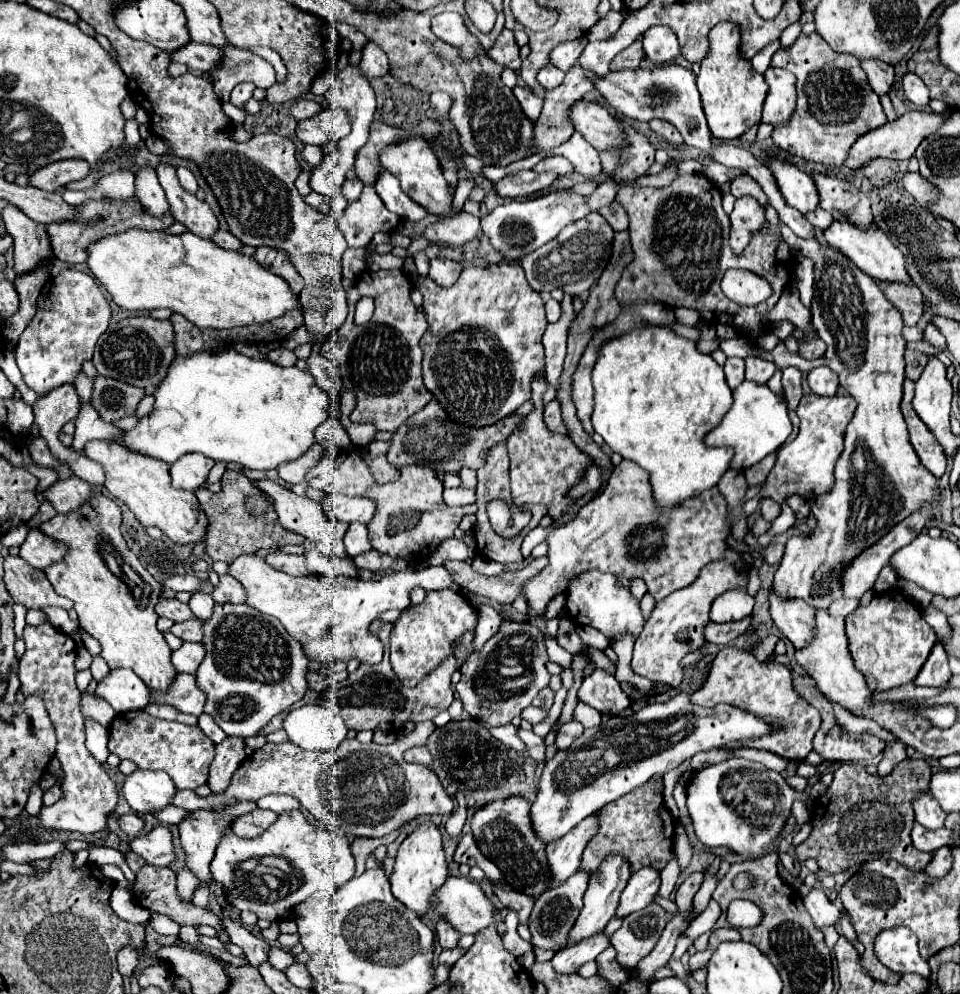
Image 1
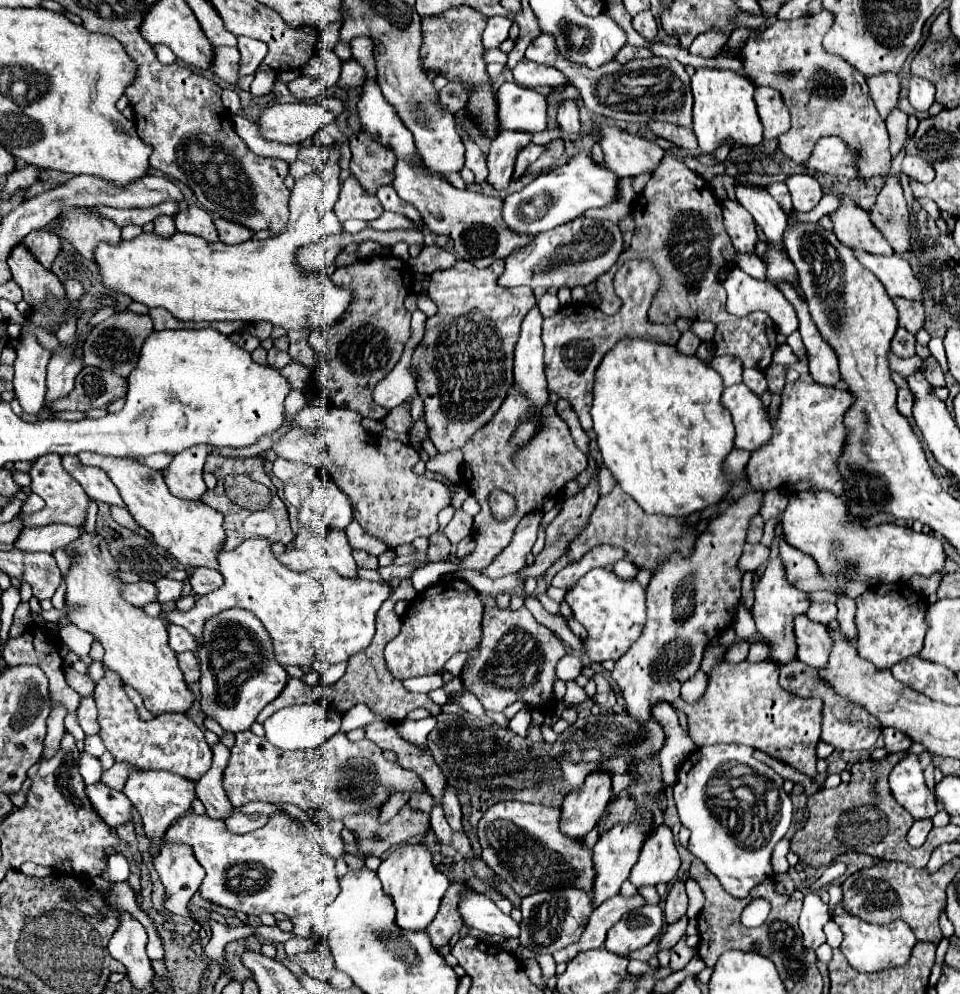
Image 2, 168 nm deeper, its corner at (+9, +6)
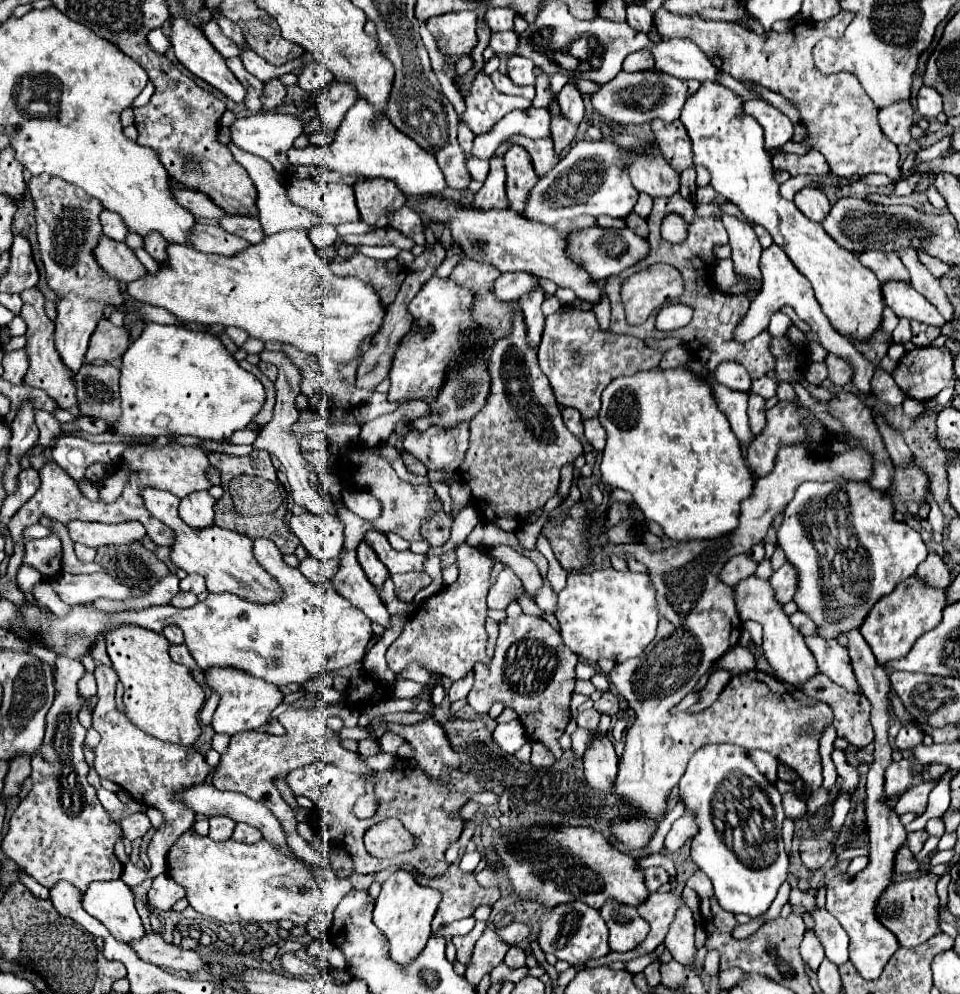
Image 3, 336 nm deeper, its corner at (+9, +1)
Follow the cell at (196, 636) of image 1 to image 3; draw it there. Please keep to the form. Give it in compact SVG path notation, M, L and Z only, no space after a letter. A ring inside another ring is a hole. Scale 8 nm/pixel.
M179 592L179 594L171 600L171 604L173 604L175 608L191 608L191 606L197 604L197 596L191 594L191 592Z

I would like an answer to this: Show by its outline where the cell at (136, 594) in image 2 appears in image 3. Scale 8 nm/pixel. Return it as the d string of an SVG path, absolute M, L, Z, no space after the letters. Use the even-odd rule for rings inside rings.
M61 572L53 580L53 588L59 598L71 606L85 604L95 598L109 598L109 600L129 600L135 598L137 590L131 586L123 586L115 582L109 574L91 574L91 576L75 576L69 572Z

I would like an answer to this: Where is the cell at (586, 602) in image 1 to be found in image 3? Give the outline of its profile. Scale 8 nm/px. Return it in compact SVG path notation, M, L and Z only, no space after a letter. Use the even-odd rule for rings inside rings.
M601 568L593 572L573 572L567 576L567 586L557 596L559 632L581 660L597 664L603 658L625 662L639 656L655 638L657 630L657 602L655 588L647 574L617 572Z

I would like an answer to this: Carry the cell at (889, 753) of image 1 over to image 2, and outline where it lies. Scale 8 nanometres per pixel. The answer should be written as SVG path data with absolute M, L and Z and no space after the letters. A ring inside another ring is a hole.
M883 729L883 737L885 737L885 749L889 749L889 753L899 753L899 751L909 751L909 747L913 745L911 737L897 731L897 729Z

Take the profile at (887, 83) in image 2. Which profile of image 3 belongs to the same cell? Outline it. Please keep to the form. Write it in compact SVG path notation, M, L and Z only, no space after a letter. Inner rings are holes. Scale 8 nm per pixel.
M909 100L895 102L879 110L879 126L883 134L897 146L911 142L911 134L909 134L911 124L913 124L913 108Z

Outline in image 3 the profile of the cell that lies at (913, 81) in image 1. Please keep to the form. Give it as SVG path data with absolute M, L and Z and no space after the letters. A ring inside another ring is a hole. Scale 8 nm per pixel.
M921 86L919 94L917 94L917 110L923 118L935 118L943 110L943 102L941 102L939 92L935 88Z

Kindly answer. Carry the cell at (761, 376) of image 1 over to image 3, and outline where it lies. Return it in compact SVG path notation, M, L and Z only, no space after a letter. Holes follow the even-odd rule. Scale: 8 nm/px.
M753 392L749 396L749 424L755 436L759 434L759 430L763 430L765 424L765 398Z

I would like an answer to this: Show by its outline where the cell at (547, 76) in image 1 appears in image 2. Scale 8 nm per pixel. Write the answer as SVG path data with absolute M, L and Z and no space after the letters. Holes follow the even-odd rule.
M521 59L517 67L513 69L515 83L521 87L539 87L539 85L549 85L549 87L561 87L567 85L569 79L563 77L563 73L551 65L545 63L535 63L529 59Z

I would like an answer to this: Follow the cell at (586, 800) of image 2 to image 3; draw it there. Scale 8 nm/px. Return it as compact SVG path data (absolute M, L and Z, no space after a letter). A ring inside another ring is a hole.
M595 730L595 742L585 752L583 762L585 762L585 780L591 786L591 790L595 790L595 794L607 796L617 776L619 764L619 758L607 734Z

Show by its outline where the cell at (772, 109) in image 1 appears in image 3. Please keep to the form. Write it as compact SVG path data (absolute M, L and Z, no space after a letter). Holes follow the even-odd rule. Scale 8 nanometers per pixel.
M747 100L743 104L745 112L751 114L765 130L765 150L773 150L785 142L791 140L793 136L793 122L777 108L767 104L765 100Z

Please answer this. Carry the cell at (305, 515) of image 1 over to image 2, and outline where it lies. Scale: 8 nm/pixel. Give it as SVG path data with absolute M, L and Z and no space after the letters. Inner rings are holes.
M329 533L327 539L325 539L325 553L331 561L331 567L341 575L341 577L347 577L347 579L357 579L357 563L351 555L351 545L347 541L347 535L345 533Z

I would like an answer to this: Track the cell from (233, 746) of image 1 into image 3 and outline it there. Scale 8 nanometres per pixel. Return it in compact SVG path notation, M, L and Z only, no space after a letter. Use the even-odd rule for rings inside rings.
M211 816L209 818L209 836L213 840L227 840L233 834L235 828L235 820L227 818L227 816Z

